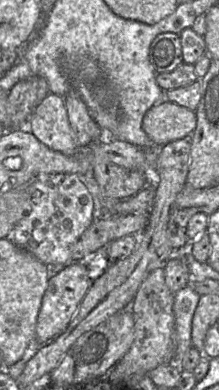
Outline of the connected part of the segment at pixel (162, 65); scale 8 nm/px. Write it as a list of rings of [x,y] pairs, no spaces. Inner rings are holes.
[[[158,34],[150,44],[149,60],[156,74],[171,72],[184,63],[179,34]]]

